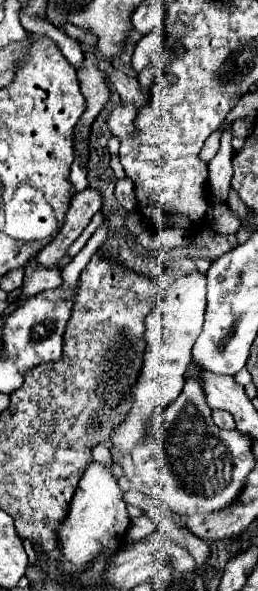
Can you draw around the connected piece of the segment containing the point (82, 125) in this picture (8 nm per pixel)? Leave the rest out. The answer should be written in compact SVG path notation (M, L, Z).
M85 55L85 67L81 71L77 71L77 75L79 75L79 83L81 83L81 93L85 95L85 101L87 101L87 109L77 123L75 141L79 141L81 137L87 137L89 125L95 121L97 113L103 109L105 101L109 99L105 75L97 69L95 59L91 55Z

